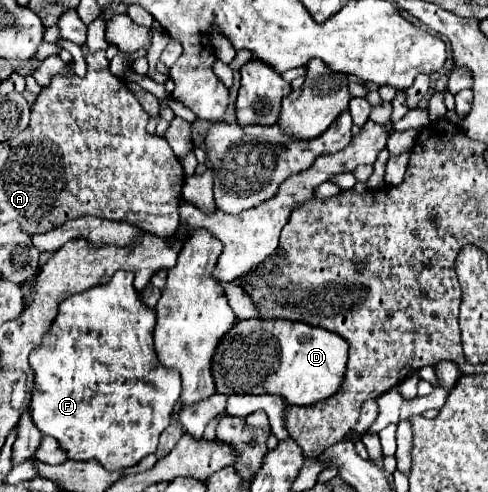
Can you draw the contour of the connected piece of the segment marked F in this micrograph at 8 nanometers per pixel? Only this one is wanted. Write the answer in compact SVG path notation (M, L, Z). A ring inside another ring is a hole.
M118 271L108 283L92 287L90 291L84 291L84 293L76 293L76 295L64 299L58 305L58 315L56 315L46 339L42 339L40 347L36 347L30 353L30 365L34 369L34 381L36 381L34 383L34 395L30 399L30 409L32 409L32 419L38 425L38 429L44 435L54 437L58 441L58 445L62 447L62 451L66 451L68 459L74 459L74 461L96 459L108 471L120 471L120 469L138 465L142 457L146 457L146 455L156 451L160 433L172 421L172 413L174 413L178 395L182 393L182 383L178 379L178 371L166 371L166 367L162 367L162 363L158 363L158 355L156 355L156 349L154 349L154 325L156 325L156 313L154 313L154 309L148 309L140 301L140 295L132 287L132 275L128 271Z

